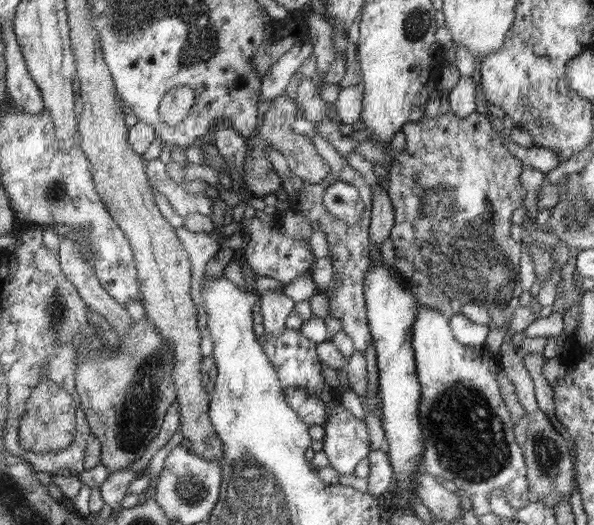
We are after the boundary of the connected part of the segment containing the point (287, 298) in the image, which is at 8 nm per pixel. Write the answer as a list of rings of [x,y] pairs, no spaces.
[[[266,290],[261,294],[260,314],[263,316],[261,330],[271,335],[282,334],[286,328],[286,317],[295,308],[298,297],[283,293],[275,294],[275,290]]]

